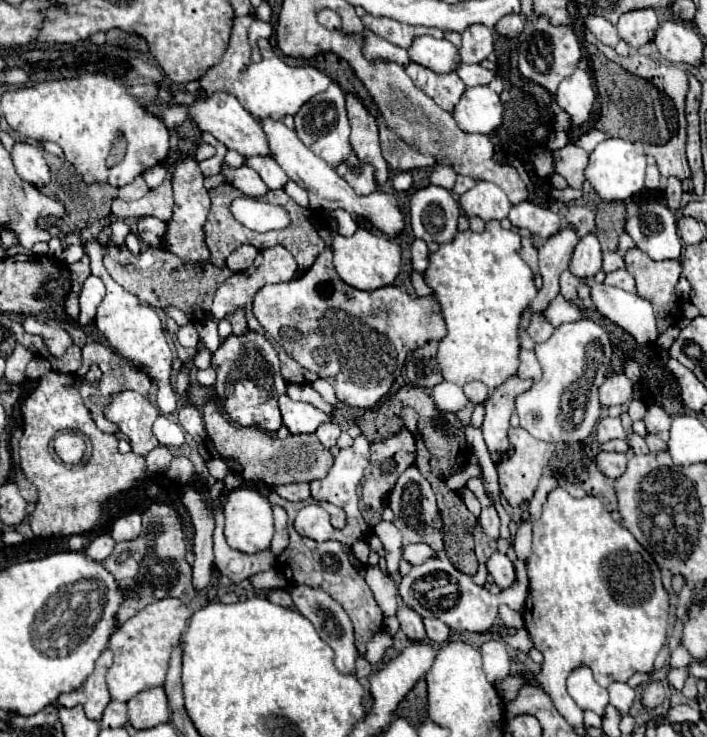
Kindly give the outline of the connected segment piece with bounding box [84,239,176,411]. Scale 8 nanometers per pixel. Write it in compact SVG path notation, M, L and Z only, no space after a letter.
M92 239L84 245L86 255L90 257L90 267L92 267L92 275L98 275L104 285L106 285L106 295L102 299L102 303L98 305L98 313L96 313L96 327L100 329L100 333L108 339L108 343L114 347L116 353L120 353L122 357L130 359L134 365L140 365L146 369L146 373L158 381L158 407L160 411L174 411L176 409L176 393L170 387L170 373L172 373L172 351L168 347L162 323L158 313L148 307L142 305L132 293L128 293L124 287L120 287L106 271L102 259L104 259L104 247L98 239Z

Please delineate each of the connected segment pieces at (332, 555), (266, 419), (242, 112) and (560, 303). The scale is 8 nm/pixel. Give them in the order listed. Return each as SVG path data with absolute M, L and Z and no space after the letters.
M280 499L278 503L286 509L288 513L288 531L290 531L290 545L276 557L276 571L282 573L292 585L308 585L308 587L318 587L322 591L326 591L334 601L338 601L344 611L348 613L352 625L354 625L354 633L356 633L356 647L358 647L358 653L364 655L366 651L366 643L370 641L370 637L378 631L384 629L382 621L384 621L384 615L368 587L368 583L364 581L364 573L366 573L366 567L352 555L350 547L340 543L340 541L324 541L324 543L318 543L314 539L308 539L308 537L302 537L294 531L292 523L294 523L294 517L296 513L310 505L314 499L306 499L306 501L300 501L300 503L292 503L292 501L286 501L286 499Z
M230 335L214 353L212 367L218 373L218 381L214 385L218 403L230 421L242 427L258 427L268 433L276 433L282 427L278 397L286 393L286 381L280 375L278 353L264 335Z
M214 93L214 95L210 95L208 99L194 101L192 105L170 105L170 109L166 109L166 117L162 117L164 125L174 131L174 135L170 137L169 141L169 153L178 147L180 139L178 127L186 121L186 117L192 117L202 131L212 133L220 143L224 143L228 149L238 151L244 159L254 157L254 155L272 157L270 147L268 147L268 137L266 137L266 133L264 133L264 129L262 129L262 123L256 121L256 119L238 103L238 99L236 99L234 95L230 95L230 93Z
M558 295L558 297L550 303L550 307L546 309L546 321L548 321L552 327L562 325L564 321L578 321L580 317L582 317L582 307L570 303L570 301L564 299L562 295Z

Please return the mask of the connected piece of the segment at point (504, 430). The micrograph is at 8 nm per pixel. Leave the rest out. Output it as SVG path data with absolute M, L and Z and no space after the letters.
M512 375L500 387L496 387L488 401L486 401L486 417L482 423L484 441L490 453L504 453L508 451L508 429L510 429L510 415L514 413L514 401L520 393L532 387L530 379L520 379Z

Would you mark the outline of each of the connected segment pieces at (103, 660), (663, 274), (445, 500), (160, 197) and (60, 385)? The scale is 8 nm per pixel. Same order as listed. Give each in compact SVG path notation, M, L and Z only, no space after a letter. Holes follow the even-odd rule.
M104 649L102 655L96 661L94 673L90 677L86 677L86 681L74 689L72 693L64 693L58 697L58 703L64 707L74 707L74 705L82 705L86 711L86 717L100 721L104 707L110 703L110 693L104 681L106 669L112 665L112 653L110 649Z
M628 249L624 253L624 263L626 263L626 269L628 273L636 279L636 293L644 299L648 299L654 307L654 315L656 315L656 321L658 321L658 331L662 333L664 329L668 329L670 325L674 325L674 317L680 313L680 303L678 303L678 297L674 293L674 287L678 283L678 277L680 277L680 261L654 261L650 259L644 251L640 249Z
M416 437L416 451L418 451L418 455L416 455L414 463L420 467L422 475L428 479L436 495L438 509L442 509L442 517L446 517L446 529L444 529L444 549L446 549L446 555L448 555L448 559L452 561L452 565L458 571L462 571L466 575L476 575L478 561L476 561L476 555L474 555L474 535L472 533L474 533L474 529L478 525L478 519L466 509L464 501L460 499L460 495L456 491L449 489L444 480L432 474L430 463L428 463L430 461L430 453L424 447L424 441L420 437Z
M166 177L160 187L148 191L138 201L126 203L122 199L116 199L112 203L112 213L118 219L126 219L126 217L140 219L140 217L152 215L152 217L158 217L162 221L170 221L172 219L172 205L174 205L172 185L170 185L170 177Z
M92 365L90 371L84 375L84 379L78 379L74 373L48 371L38 379L36 389L28 395L28 399L20 407L24 419L24 433L20 439L20 467L26 479L40 491L36 509L30 515L32 533L38 537L66 537L92 531L98 525L102 505L110 495L128 491L132 487L142 487L144 481L148 479L146 457L136 453L120 455L118 439L114 435L102 433L96 427L88 407L82 403L80 385L82 383L98 385L100 377L102 373L98 365ZM62 429L80 431L90 439L92 453L88 461L68 465L52 457L48 445L54 439L54 435L60 433Z

